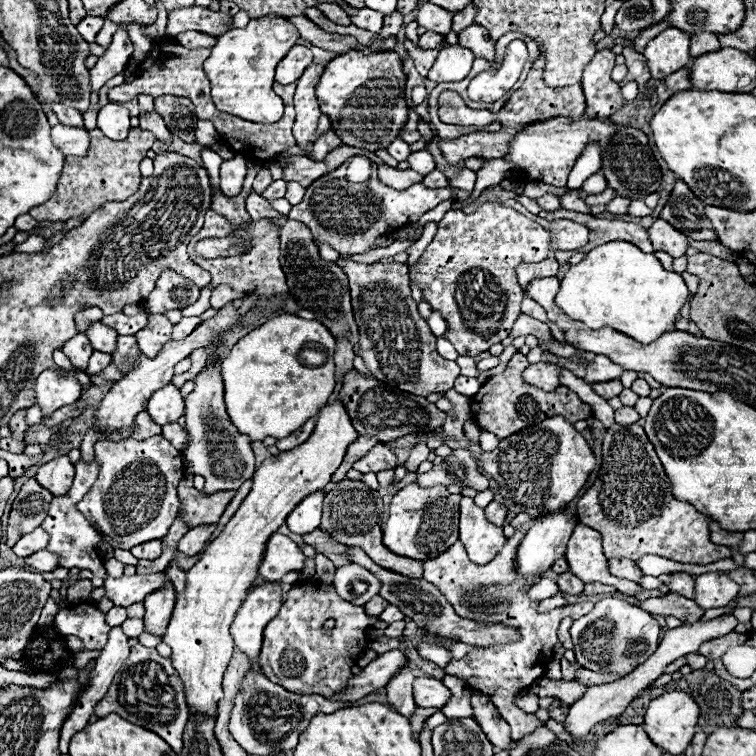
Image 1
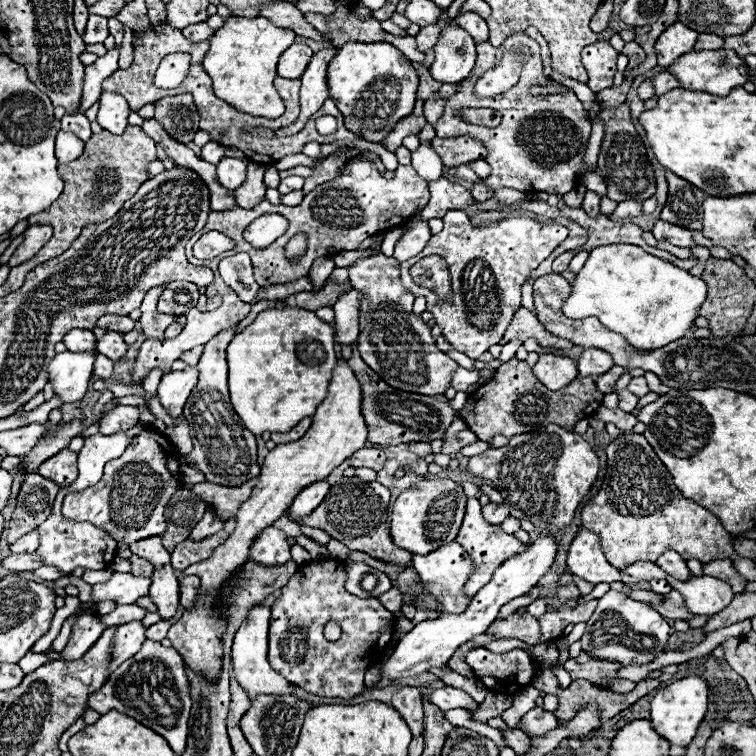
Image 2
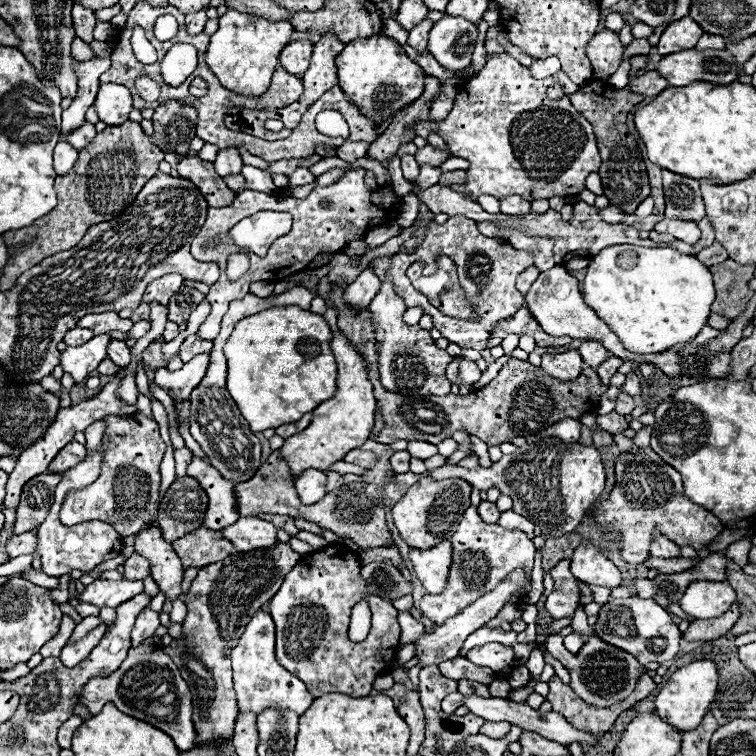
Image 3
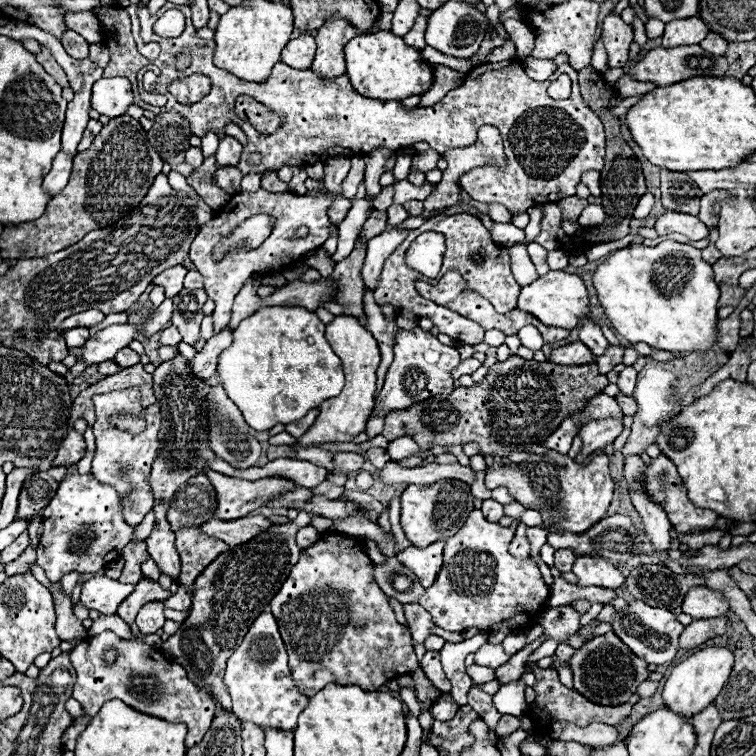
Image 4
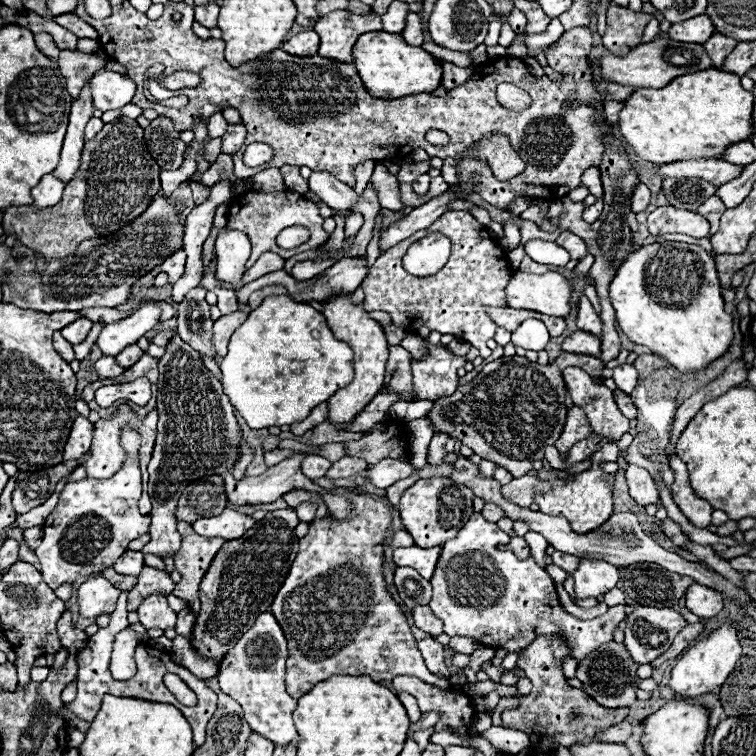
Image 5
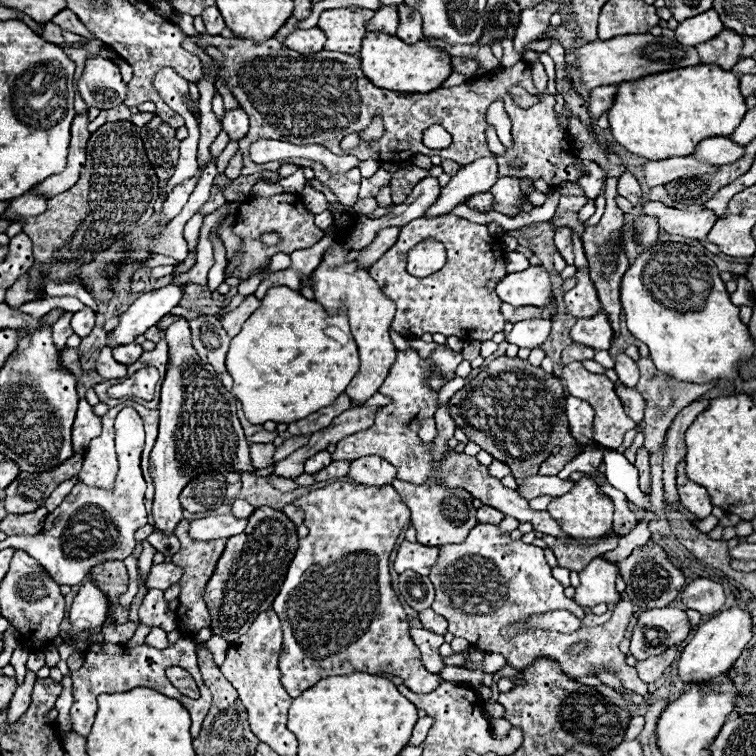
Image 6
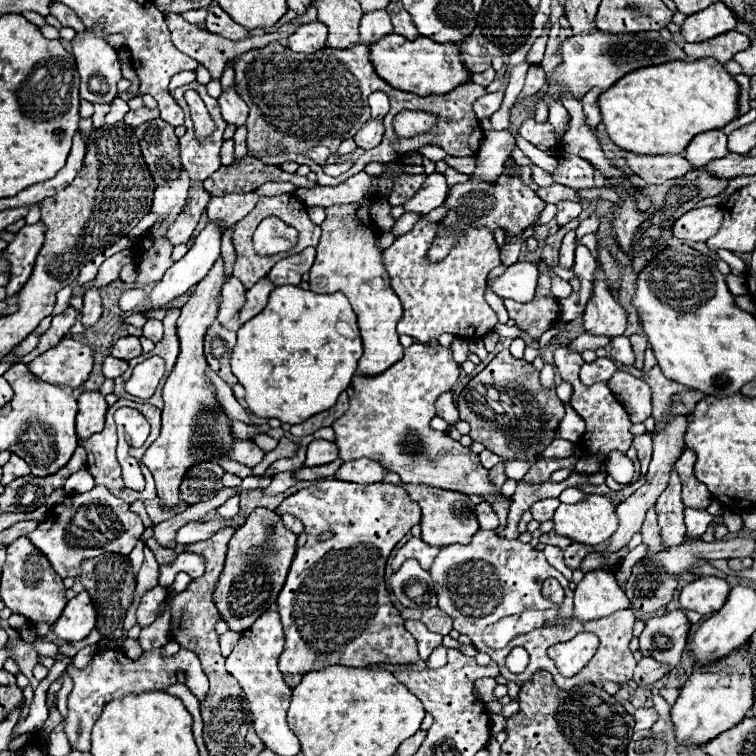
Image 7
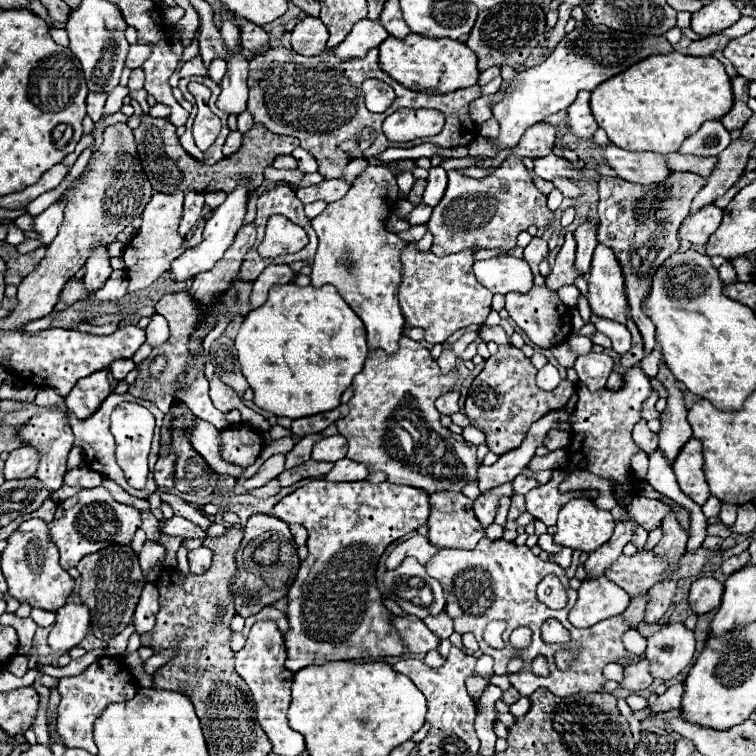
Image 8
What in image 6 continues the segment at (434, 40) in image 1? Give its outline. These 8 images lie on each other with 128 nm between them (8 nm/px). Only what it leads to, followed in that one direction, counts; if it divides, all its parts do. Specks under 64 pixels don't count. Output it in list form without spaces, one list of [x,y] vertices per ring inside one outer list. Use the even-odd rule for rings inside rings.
[[[398,4],[398,16],[400,16],[400,24],[396,30],[396,36],[408,44],[414,44],[418,40],[422,40],[422,22],[420,22],[420,14],[416,14],[416,10],[412,10],[406,4]]]

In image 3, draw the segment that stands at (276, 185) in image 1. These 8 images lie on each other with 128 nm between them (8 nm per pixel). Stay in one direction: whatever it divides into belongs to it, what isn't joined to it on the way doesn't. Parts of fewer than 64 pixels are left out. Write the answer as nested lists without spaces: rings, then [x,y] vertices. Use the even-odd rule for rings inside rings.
[[[298,168],[290,176],[290,186],[304,186],[304,184],[310,184],[312,180],[314,180],[314,174],[308,168]]]

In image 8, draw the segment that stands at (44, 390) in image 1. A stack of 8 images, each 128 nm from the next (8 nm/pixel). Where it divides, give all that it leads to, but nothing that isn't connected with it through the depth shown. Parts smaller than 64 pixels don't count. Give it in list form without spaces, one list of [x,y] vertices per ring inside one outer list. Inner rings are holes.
[[[242,178],[242,180],[238,182],[236,190],[232,190],[232,192],[226,196],[226,200],[216,208],[214,216],[206,222],[204,234],[202,234],[204,240],[202,240],[198,246],[186,250],[180,258],[176,258],[176,262],[172,262],[170,272],[172,272],[172,278],[174,278],[174,280],[194,278],[198,272],[210,270],[210,268],[224,256],[224,252],[228,250],[228,246],[234,242],[238,230],[242,228],[242,222],[244,222],[244,216],[246,216],[246,204],[248,204],[248,198],[250,198],[250,188],[248,188],[248,186],[250,186],[248,178]]]

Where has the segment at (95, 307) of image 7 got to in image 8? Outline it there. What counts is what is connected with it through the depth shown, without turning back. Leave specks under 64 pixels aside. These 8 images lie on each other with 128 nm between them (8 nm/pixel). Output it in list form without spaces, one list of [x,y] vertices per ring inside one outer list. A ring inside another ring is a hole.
[[[100,242],[94,246],[94,250],[90,252],[88,260],[86,260],[86,274],[84,274],[84,282],[88,286],[88,292],[94,294],[96,290],[100,290],[104,286],[104,282],[108,280],[108,276],[112,274],[110,268],[110,256],[108,256],[108,244]]]

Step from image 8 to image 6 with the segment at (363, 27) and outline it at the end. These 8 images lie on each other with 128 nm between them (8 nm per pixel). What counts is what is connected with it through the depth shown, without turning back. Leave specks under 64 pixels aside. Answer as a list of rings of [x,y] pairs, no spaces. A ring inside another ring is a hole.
[[[382,6],[374,12],[374,16],[366,22],[368,32],[384,32],[384,34],[396,34],[398,28],[398,16],[396,8]]]

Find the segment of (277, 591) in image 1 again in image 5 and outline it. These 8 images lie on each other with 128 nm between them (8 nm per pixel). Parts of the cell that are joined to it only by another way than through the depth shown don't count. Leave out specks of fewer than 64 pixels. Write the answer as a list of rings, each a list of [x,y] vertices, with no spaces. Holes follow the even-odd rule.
[[[264,612],[238,640],[238,644],[222,658],[218,670],[220,688],[242,706],[244,718],[252,732],[268,738],[274,746],[290,746],[298,742],[298,734],[290,716],[298,700],[288,696],[284,688],[286,656],[286,636],[276,618],[270,612]]]

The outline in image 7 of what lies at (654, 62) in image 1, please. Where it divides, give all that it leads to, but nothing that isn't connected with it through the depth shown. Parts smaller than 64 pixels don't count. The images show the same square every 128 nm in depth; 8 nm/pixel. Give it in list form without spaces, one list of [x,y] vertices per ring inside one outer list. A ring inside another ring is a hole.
[[[716,2],[706,10],[690,14],[682,24],[682,36],[686,42],[704,42],[728,30],[734,30],[736,16],[724,2]]]

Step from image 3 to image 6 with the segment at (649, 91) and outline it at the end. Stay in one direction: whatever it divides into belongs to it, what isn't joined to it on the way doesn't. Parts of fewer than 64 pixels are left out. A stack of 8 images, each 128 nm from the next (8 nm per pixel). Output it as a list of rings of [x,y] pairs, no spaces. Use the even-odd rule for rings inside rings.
[[[598,86],[596,90],[592,90],[590,98],[588,98],[590,116],[600,118],[612,106],[614,94],[616,94],[616,86]]]

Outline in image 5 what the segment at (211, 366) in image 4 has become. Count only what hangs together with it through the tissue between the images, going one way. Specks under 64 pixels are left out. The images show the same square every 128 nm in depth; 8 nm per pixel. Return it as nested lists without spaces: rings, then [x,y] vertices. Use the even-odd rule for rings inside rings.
[[[236,310],[232,314],[226,314],[226,316],[220,316],[216,322],[214,322],[214,346],[216,346],[216,352],[220,356],[226,354],[226,346],[228,346],[228,340],[232,336],[232,332],[248,318],[248,312],[242,312],[242,310]]]

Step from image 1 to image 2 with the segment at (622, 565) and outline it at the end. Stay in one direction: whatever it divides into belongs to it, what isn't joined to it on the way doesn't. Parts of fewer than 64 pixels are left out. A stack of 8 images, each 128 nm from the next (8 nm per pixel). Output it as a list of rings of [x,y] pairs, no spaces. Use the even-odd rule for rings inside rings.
[[[640,560],[640,562],[634,562],[632,566],[626,568],[626,572],[638,580],[660,580],[660,578],[666,578],[668,574],[656,564],[656,562],[646,562],[646,560]]]

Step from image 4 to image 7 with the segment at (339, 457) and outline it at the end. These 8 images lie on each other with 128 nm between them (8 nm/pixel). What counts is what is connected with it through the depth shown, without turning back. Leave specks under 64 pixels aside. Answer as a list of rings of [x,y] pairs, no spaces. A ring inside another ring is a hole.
[[[338,458],[336,462],[330,462],[328,466],[330,468],[320,468],[320,466],[314,466],[314,468],[300,468],[300,470],[296,470],[292,476],[294,476],[294,480],[320,480],[320,478],[330,478],[332,474],[334,474],[334,470],[338,470],[340,468],[340,464],[342,464],[342,460]]]

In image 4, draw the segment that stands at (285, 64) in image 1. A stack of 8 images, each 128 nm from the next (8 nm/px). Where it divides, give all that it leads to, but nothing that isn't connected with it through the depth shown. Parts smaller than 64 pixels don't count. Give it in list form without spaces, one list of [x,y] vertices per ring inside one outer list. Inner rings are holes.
[[[298,36],[284,46],[282,62],[288,62],[288,66],[296,68],[308,68],[312,64],[314,54],[316,54],[314,36]]]

